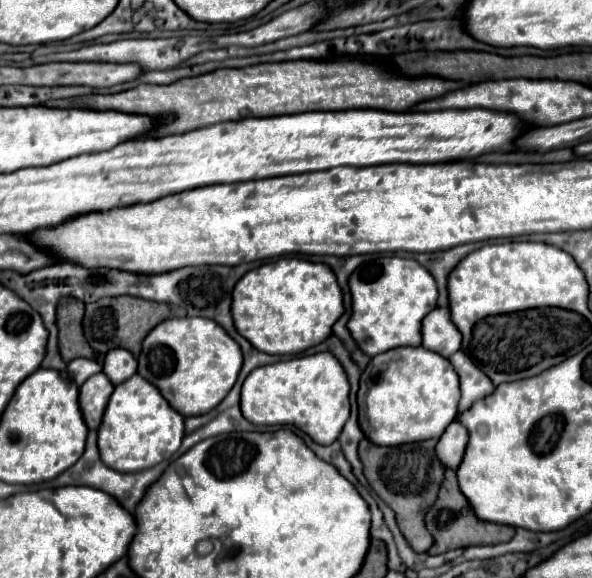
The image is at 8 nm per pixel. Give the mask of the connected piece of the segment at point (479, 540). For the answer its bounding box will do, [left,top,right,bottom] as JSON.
[424,470,514,554]

